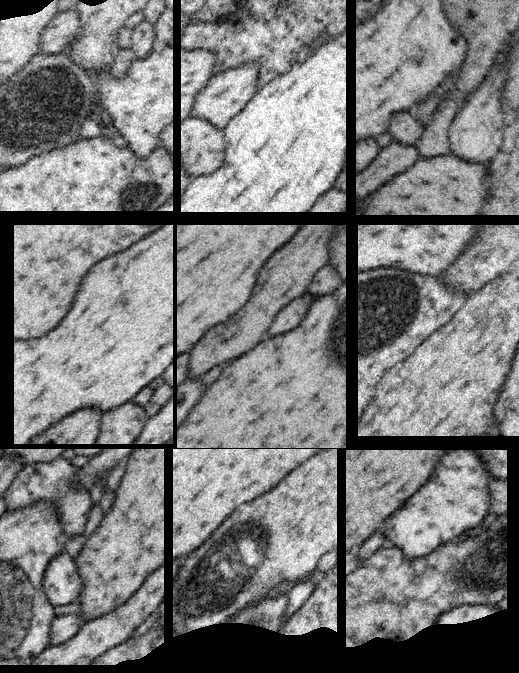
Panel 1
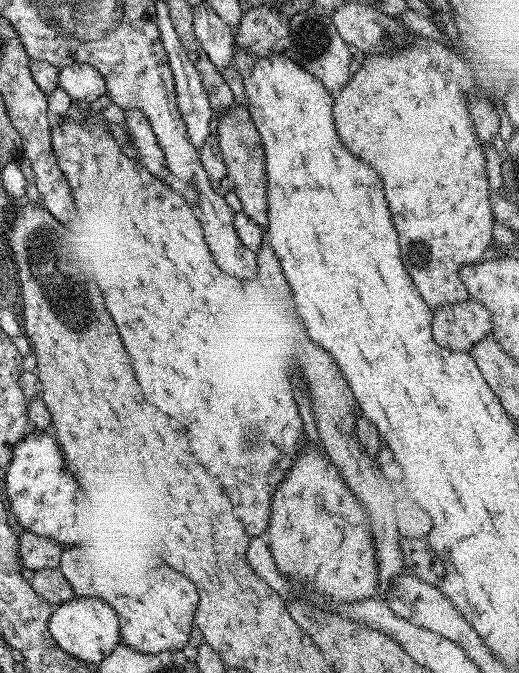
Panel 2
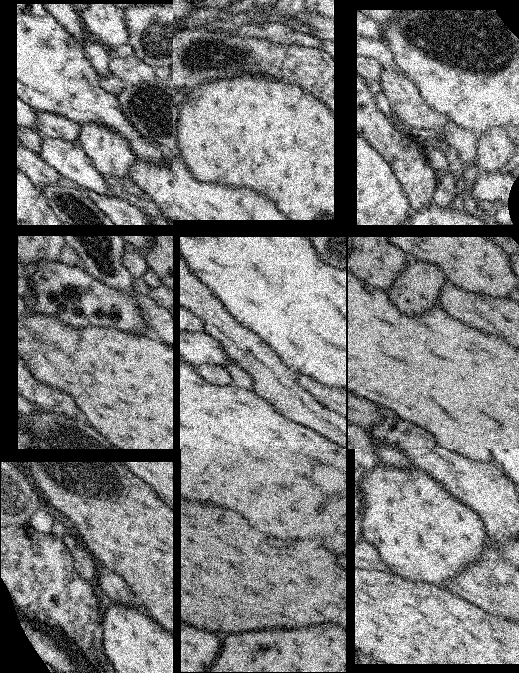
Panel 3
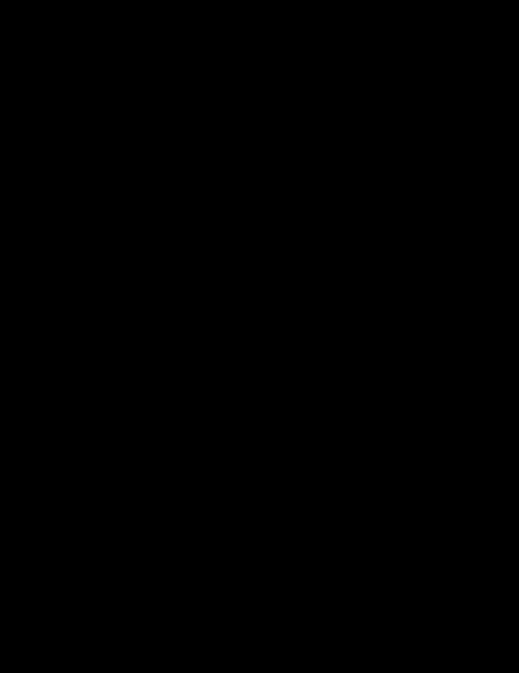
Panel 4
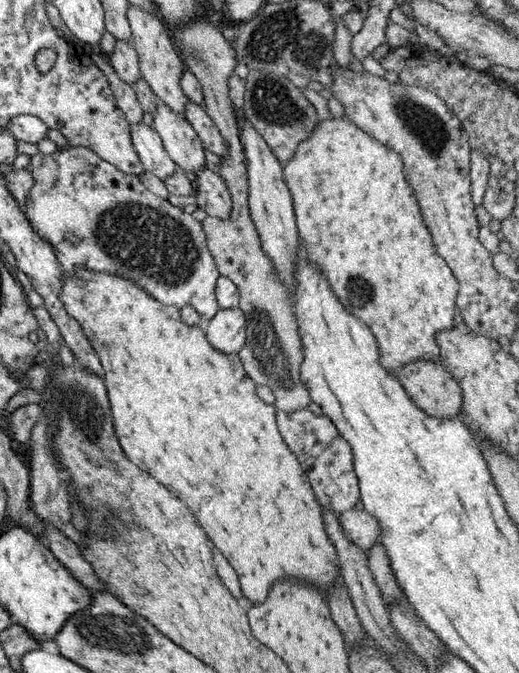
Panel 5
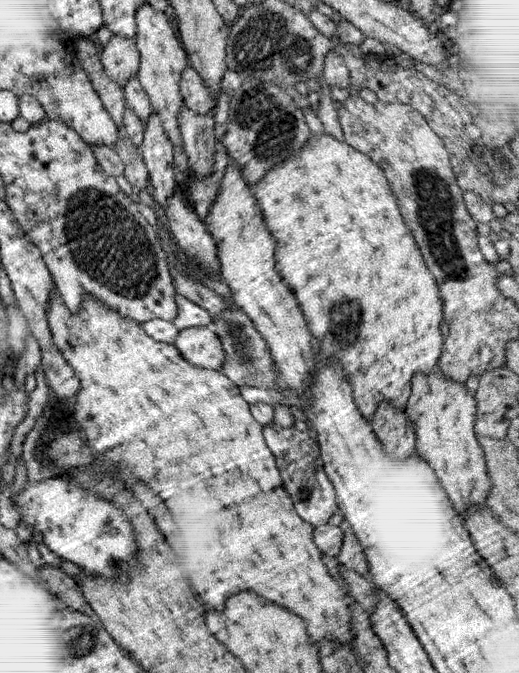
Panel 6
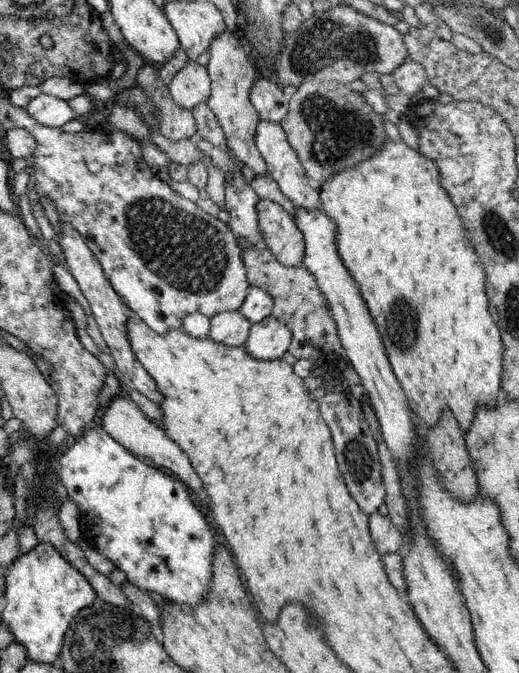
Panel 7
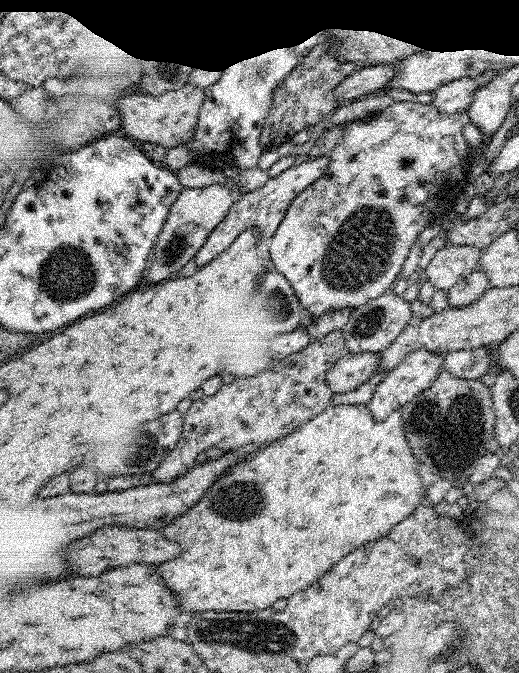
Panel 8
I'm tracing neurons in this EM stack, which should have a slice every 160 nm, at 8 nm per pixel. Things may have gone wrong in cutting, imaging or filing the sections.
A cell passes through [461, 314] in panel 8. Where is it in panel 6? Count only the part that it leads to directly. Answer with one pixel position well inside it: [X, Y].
[161, 61]

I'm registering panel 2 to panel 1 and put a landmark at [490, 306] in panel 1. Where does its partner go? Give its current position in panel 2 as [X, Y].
[226, 538]

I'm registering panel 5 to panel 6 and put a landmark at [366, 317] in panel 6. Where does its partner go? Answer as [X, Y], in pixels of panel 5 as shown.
[380, 305]

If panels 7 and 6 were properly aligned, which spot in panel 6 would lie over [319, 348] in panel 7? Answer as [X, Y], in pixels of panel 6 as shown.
[260, 382]

